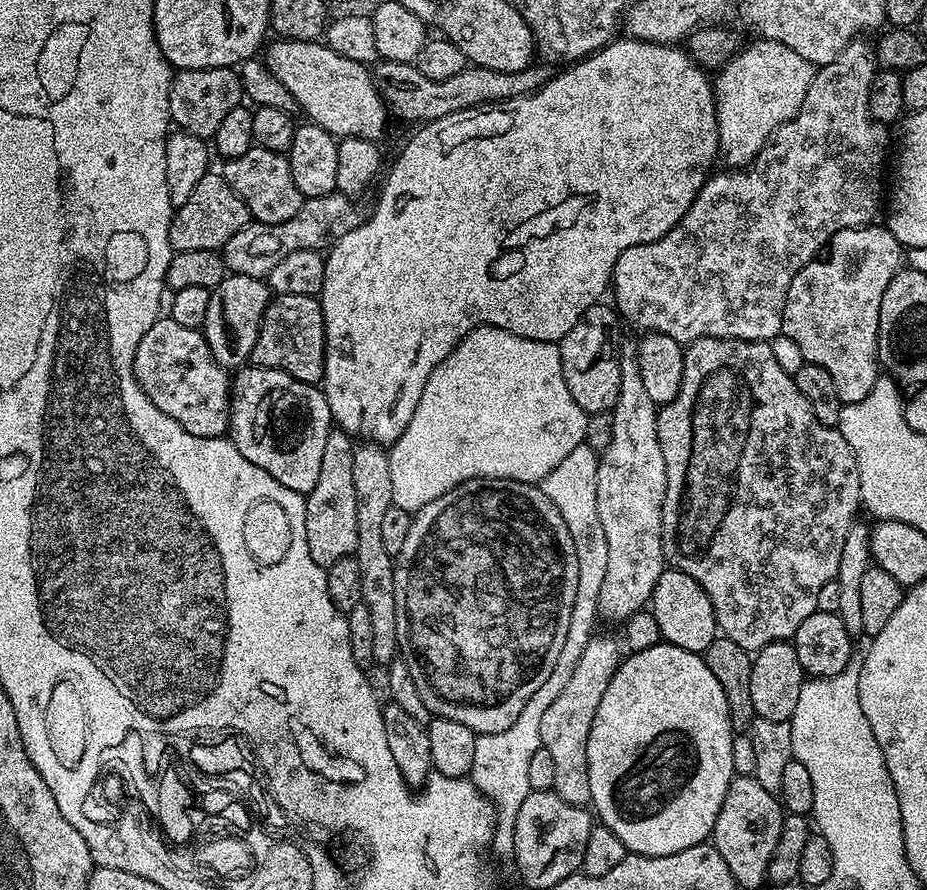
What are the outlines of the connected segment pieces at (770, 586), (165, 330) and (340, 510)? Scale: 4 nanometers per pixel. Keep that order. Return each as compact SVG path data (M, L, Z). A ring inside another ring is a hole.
M709 336L693 340L684 350L682 390L678 394L678 398L674 398L674 402L663 405L657 411L656 425L658 426L658 442L662 446L662 458L666 458L666 498L664 499L664 509L662 510L662 542L664 543L665 561L675 571L690 574L690 578L694 578L694 582L698 582L698 586L702 586L702 590L706 590L706 594L714 606L716 627L723 635L730 638L730 642L738 642L738 646L742 646L750 654L755 654L760 649L766 647L767 644L791 641L792 637L796 635L798 626L802 626L802 622L806 622L806 618L810 618L810 614L818 611L818 593L822 591L822 586L826 586L826 582L836 579L838 562L842 559L842 545L846 542L846 534L850 531L850 526L857 523L858 516L856 516L856 511L859 513L862 508L860 502L860 483L858 482L858 462L854 458L854 450L850 450L846 438L842 438L839 427L827 428L822 426L822 422L818 422L818 418L814 418L806 398L802 398L802 394L798 390L795 379L788 376L786 370L782 370L782 366L778 366L771 343L762 340L731 340L730 338L710 338Z
M161 318L142 334L142 342L138 342L138 350L134 354L135 374L140 389L147 394L150 402L162 410L170 418L178 422L190 434L198 438L214 438L224 436L230 428L230 376L223 366L210 354L210 346L206 346L206 338L203 331L198 328L178 326L170 318Z
M334 430L326 438L326 447L322 453L322 467L318 474L318 482L314 482L314 490L306 493L306 546L310 546L310 558L318 562L318 566L328 569L331 564L342 558L353 555L358 546L358 506L354 498L354 450L356 444L347 432Z

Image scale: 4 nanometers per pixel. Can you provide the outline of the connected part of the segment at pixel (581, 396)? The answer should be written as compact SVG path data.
M601 302L590 306L590 310L586 310L578 322L574 322L574 330L570 330L570 334L566 334L558 344L566 386L570 386L574 402L578 402L578 406L589 414L611 413L612 407L618 402L622 320L615 307L608 305L607 308L606 304Z

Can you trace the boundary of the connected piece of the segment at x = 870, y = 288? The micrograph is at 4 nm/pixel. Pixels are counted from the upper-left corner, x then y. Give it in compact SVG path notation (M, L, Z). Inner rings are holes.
M876 227L847 228L838 230L838 234L830 237L820 255L815 256L802 270L798 270L794 282L790 282L782 314L783 335L790 337L798 350L802 350L807 363L822 366L822 370L834 378L838 398L844 405L862 402L862 398L874 390L874 382L882 375L878 358L878 322L882 294L886 286L890 286L890 278L894 278L902 266L902 246L887 227Z

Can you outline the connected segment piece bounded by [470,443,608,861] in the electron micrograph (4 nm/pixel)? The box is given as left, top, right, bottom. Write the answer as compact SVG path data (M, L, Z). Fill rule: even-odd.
M579 444L542 478L538 487L550 502L554 502L554 510L562 514L562 522L566 522L566 530L570 530L570 538L574 541L574 554L578 557L578 591L574 594L574 610L570 610L570 626L566 630L566 642L562 642L562 650L558 654L558 662L554 662L554 670L546 677L546 682L534 690L530 702L522 706L522 714L518 714L514 726L502 730L498 734L477 735L474 742L474 766L470 773L472 785L496 808L496 829L492 839L491 851L502 859L511 861L514 857L514 826L518 818L518 810L522 810L522 802L526 802L530 786L530 758L534 750L542 747L542 714L546 714L546 706L554 703L554 698L562 694L562 689L570 682L574 674L574 666L578 666L578 658L582 658L582 650L592 640L597 631L596 620L600 608L600 591L602 581L606 579L606 534L602 531L602 518L598 518L598 466L600 458L597 449L589 444Z

